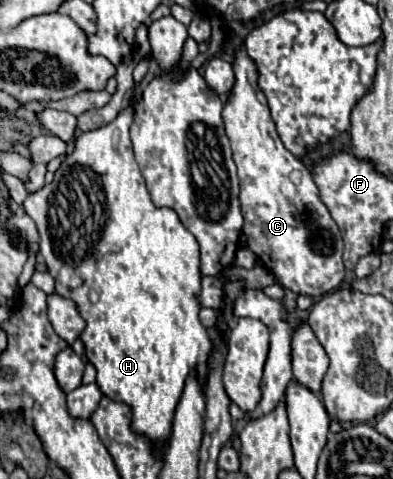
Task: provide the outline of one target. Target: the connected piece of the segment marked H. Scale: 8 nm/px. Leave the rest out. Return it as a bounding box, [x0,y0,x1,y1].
[22,107,212,443]

